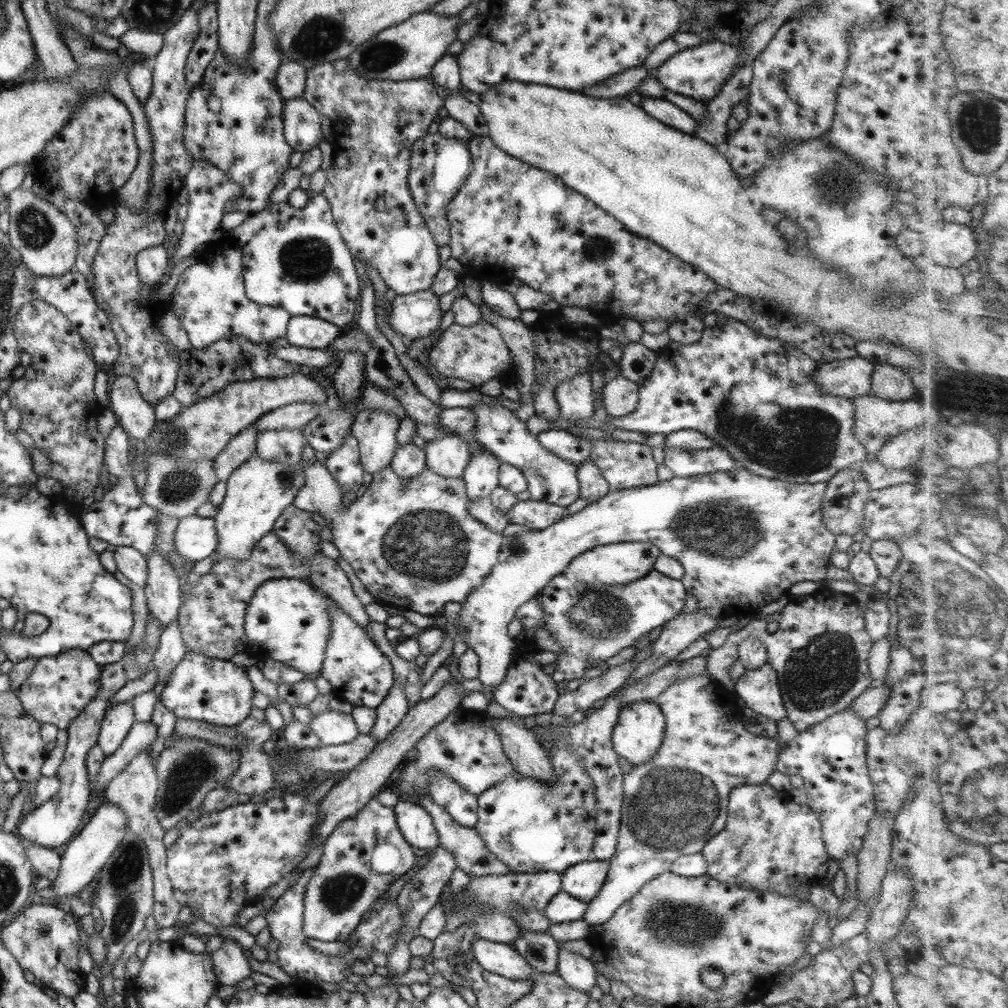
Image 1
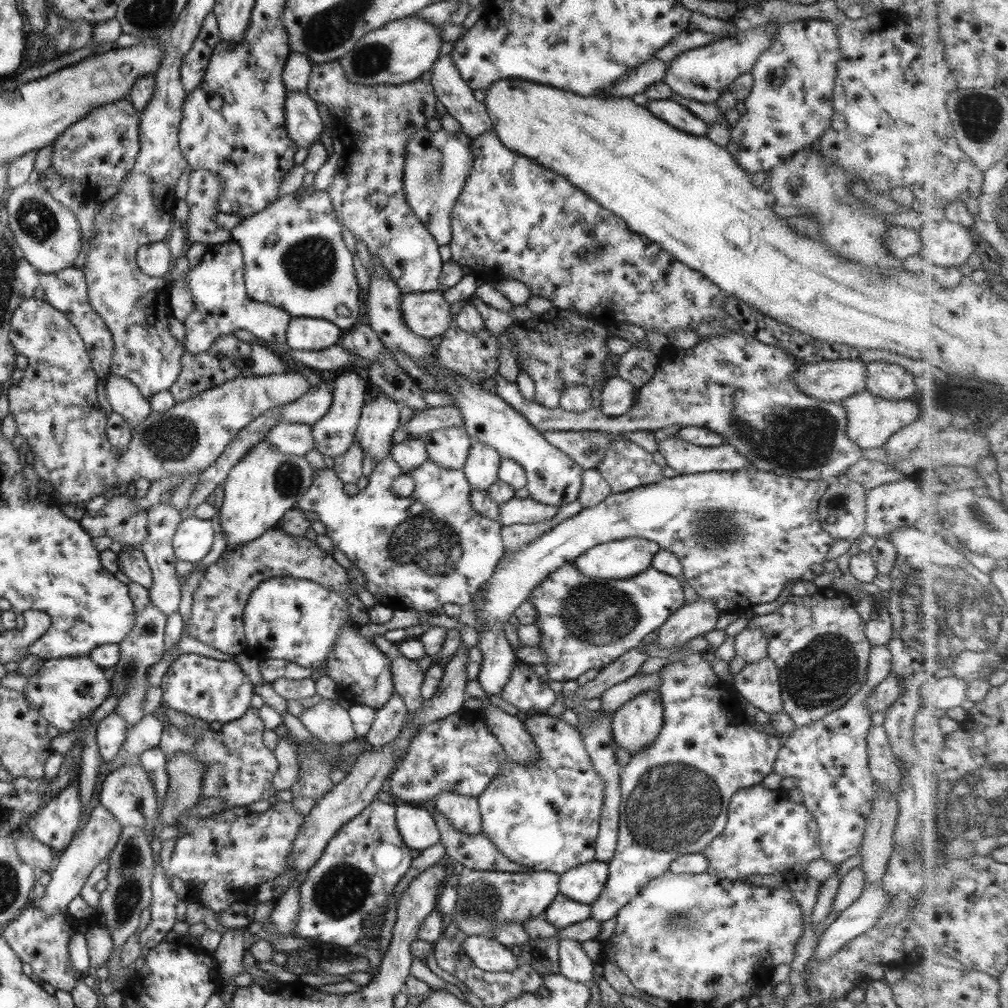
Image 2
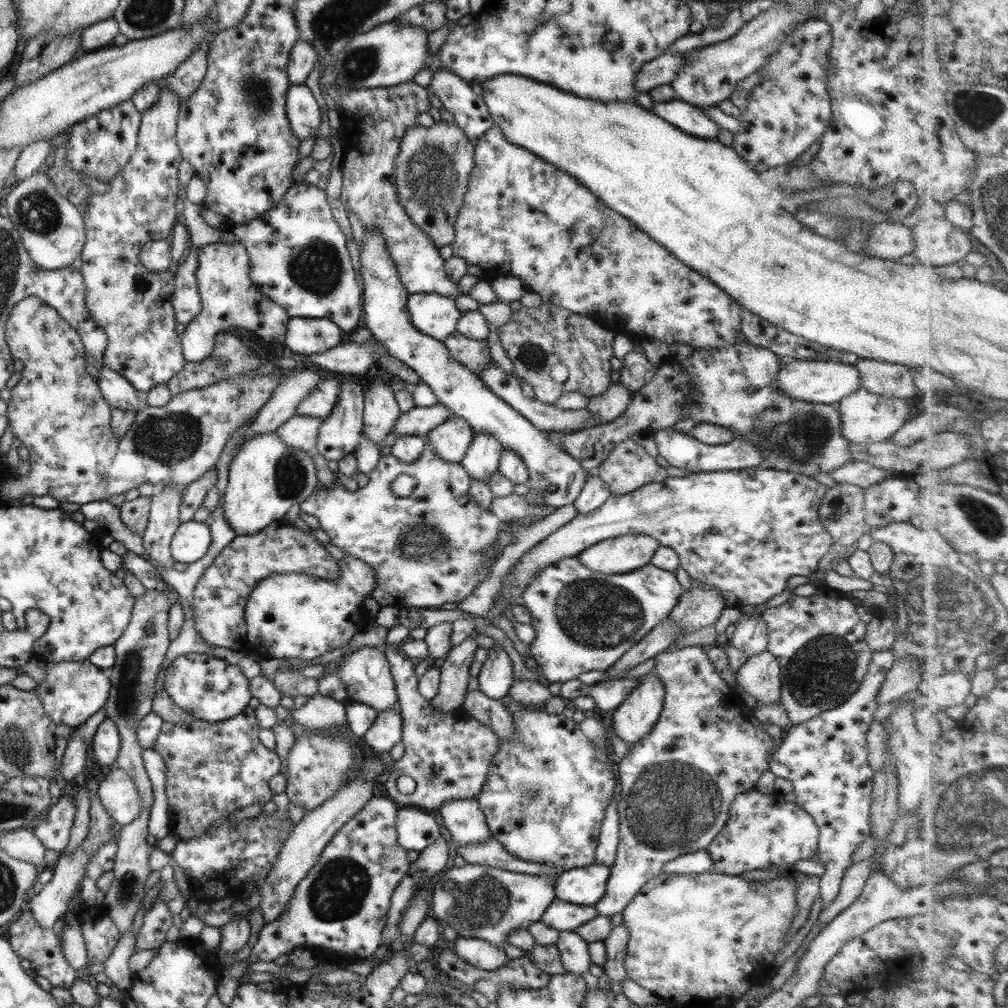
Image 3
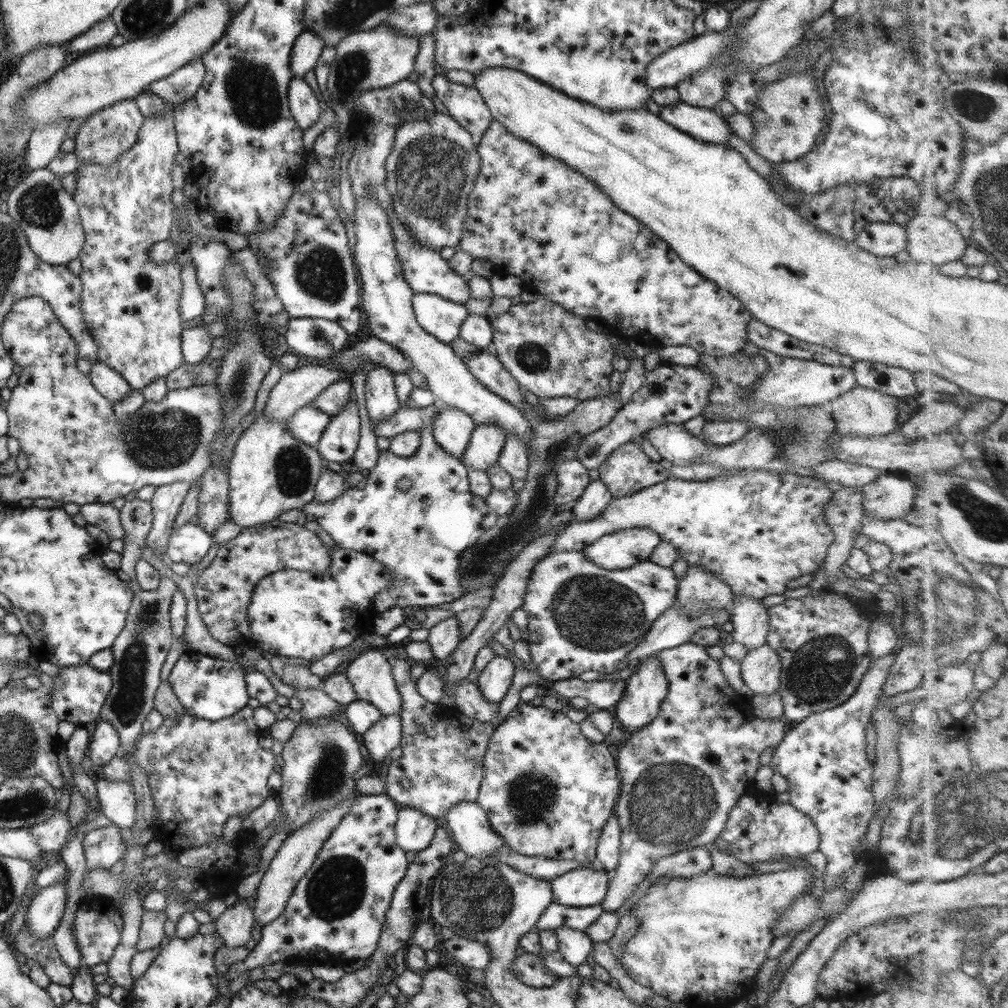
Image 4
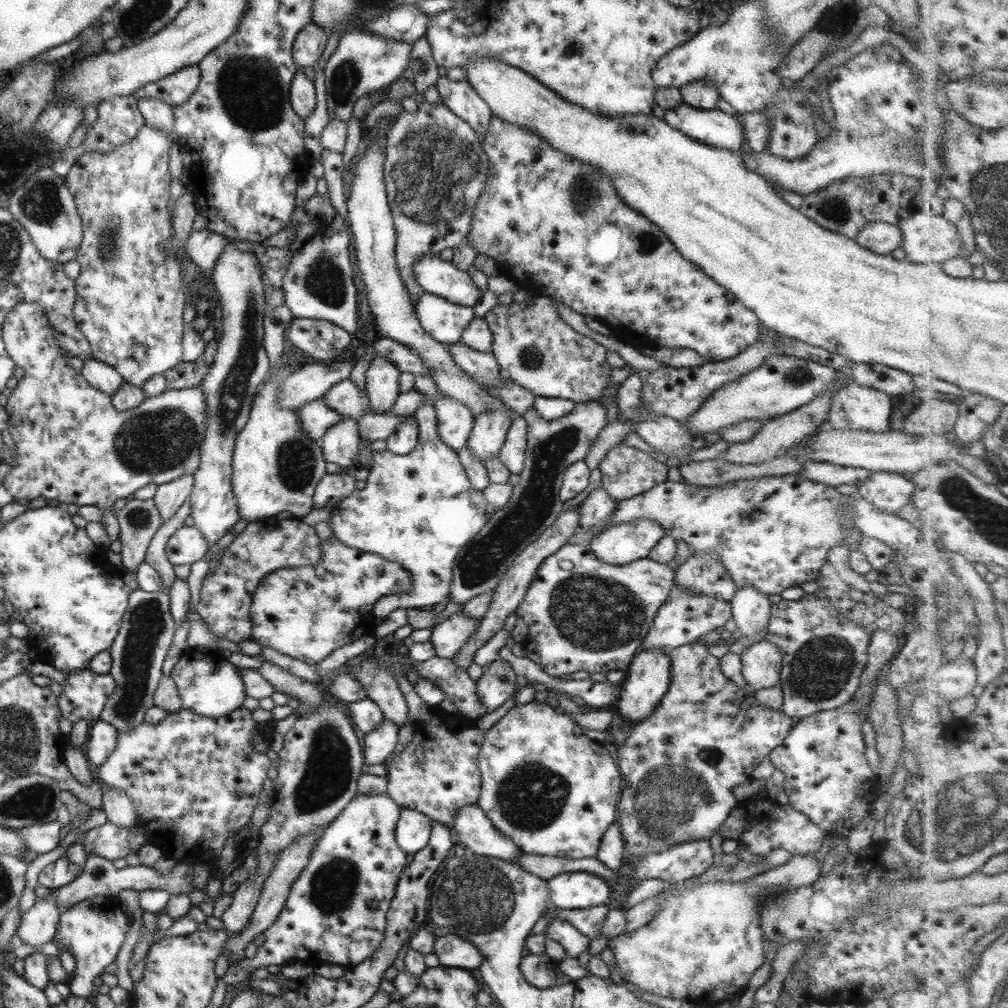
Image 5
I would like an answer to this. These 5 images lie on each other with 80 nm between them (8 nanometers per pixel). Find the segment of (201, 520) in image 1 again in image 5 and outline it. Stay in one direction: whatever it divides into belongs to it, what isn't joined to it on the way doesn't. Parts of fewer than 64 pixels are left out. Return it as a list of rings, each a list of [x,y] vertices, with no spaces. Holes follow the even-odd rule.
[[[193,525],[178,528],[166,542],[165,554],[171,564],[191,564],[208,552],[208,542]]]

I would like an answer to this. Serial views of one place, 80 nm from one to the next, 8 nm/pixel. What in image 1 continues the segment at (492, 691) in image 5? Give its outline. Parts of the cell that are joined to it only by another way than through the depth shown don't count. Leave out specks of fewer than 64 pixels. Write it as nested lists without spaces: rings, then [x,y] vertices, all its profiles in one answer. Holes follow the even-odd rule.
[[[733,466],[732,469],[727,472],[713,472],[700,476],[691,476],[689,478],[672,477],[670,480],[658,481],[649,486],[607,491],[607,494],[604,494],[599,500],[588,503],[582,509],[575,510],[575,512],[565,515],[563,518],[543,530],[528,530],[524,533],[516,534],[514,537],[502,537],[501,544],[497,551],[495,564],[483,577],[479,586],[476,586],[467,593],[465,600],[460,603],[460,610],[457,616],[458,626],[464,628],[464,642],[467,648],[473,650],[478,656],[477,680],[483,685],[487,693],[495,690],[495,688],[499,686],[499,682],[503,682],[505,671],[512,661],[516,645],[515,639],[507,635],[507,624],[509,624],[511,618],[515,616],[517,607],[527,602],[530,598],[533,598],[541,589],[545,588],[547,583],[554,576],[562,574],[564,568],[571,562],[572,558],[575,558],[575,556],[586,550],[595,548],[595,546],[615,544],[616,542],[648,542],[649,544],[656,546],[660,554],[677,559],[677,562],[680,562],[680,565],[684,570],[680,581],[682,582],[684,589],[697,600],[696,608],[717,620],[735,616],[741,619],[741,621],[745,621],[751,616],[758,615],[759,607],[768,602],[775,602],[781,594],[787,594],[787,590],[790,586],[793,586],[795,582],[809,580],[809,582],[819,584],[819,582],[823,581],[825,578],[825,572],[829,565],[829,554],[831,554],[831,549],[833,549],[835,542],[835,535],[830,530],[827,530],[827,527],[823,524],[821,505],[825,489],[826,484],[823,482],[815,484],[782,482],[775,479],[767,479],[754,475],[751,476],[751,473],[744,470],[743,467],[735,468],[735,466]]]

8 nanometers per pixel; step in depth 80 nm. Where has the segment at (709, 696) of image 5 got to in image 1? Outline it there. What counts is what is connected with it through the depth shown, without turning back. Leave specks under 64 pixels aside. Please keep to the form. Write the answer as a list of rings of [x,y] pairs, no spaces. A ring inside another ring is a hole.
[[[704,670],[701,675],[695,677],[689,677],[689,679],[679,679],[675,683],[671,683],[671,686],[667,687],[667,690],[659,694],[659,697],[655,700],[655,703],[659,706],[661,713],[664,717],[664,733],[663,741],[659,745],[659,751],[655,752],[655,757],[647,761],[647,763],[640,764],[639,766],[633,766],[629,773],[623,775],[623,798],[621,803],[621,819],[618,827],[618,835],[616,840],[616,849],[613,856],[610,857],[610,865],[599,892],[592,898],[584,910],[582,919],[583,922],[587,922],[589,927],[593,927],[594,924],[602,925],[609,920],[609,917],[626,901],[630,896],[633,896],[646,882],[649,882],[652,878],[663,874],[670,870],[672,862],[679,855],[695,854],[699,853],[703,848],[703,845],[715,834],[723,830],[726,822],[728,794],[729,791],[737,785],[758,785],[762,782],[766,782],[767,777],[775,771],[776,761],[779,749],[781,746],[776,739],[764,739],[759,735],[753,735],[749,733],[742,724],[742,718],[740,715],[741,705],[738,699],[732,693],[727,693],[725,689],[719,685],[715,680],[711,679],[711,676]]]

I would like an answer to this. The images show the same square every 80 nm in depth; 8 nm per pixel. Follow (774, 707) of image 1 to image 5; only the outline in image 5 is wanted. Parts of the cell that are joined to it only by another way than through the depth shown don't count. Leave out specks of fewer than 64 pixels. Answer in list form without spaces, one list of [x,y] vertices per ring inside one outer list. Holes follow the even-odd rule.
[[[757,640],[740,652],[739,657],[741,675],[753,692],[778,685],[782,656],[774,644]]]

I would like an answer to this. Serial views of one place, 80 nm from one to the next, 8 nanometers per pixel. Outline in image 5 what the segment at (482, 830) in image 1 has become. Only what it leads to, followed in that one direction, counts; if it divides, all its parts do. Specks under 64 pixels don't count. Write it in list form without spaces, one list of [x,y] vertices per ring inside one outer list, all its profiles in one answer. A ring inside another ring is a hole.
[[[532,701],[515,704],[499,721],[483,735],[481,750],[477,755],[480,772],[480,791],[476,805],[487,816],[492,826],[513,841],[513,844],[525,855],[551,856],[557,858],[579,859],[596,858],[601,835],[607,826],[616,823],[616,806],[622,789],[622,778],[618,766],[613,762],[606,748],[599,742],[593,742],[583,735],[583,730],[568,719],[566,715],[556,714],[546,703]]]

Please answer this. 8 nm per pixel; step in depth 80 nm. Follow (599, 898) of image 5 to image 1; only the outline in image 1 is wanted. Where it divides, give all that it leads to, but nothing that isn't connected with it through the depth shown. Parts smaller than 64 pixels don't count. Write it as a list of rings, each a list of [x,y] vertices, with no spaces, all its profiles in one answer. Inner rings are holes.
[[[587,860],[567,867],[561,874],[561,888],[571,897],[588,903],[605,882],[609,861]]]

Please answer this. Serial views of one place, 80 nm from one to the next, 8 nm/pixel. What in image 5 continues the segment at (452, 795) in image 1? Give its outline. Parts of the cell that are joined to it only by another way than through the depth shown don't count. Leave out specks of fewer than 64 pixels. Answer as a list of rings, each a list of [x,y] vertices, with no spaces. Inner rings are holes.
[[[476,804],[462,807],[463,808],[457,810],[457,814],[455,814],[455,818],[451,821],[450,826],[450,828],[455,830],[455,834],[457,834],[457,840],[459,840],[458,844],[461,844],[465,850],[468,850],[477,856],[498,858],[499,860],[510,863],[516,862],[516,858],[523,854],[523,852],[520,852],[513,844],[513,841],[497,831]]]

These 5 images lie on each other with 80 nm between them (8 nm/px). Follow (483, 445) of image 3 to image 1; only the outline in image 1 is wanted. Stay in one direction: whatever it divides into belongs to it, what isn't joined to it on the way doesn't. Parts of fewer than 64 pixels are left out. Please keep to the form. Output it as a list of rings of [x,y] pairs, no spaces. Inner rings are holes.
[[[487,450],[471,455],[463,471],[464,491],[468,503],[476,498],[489,497],[498,486],[499,460]]]

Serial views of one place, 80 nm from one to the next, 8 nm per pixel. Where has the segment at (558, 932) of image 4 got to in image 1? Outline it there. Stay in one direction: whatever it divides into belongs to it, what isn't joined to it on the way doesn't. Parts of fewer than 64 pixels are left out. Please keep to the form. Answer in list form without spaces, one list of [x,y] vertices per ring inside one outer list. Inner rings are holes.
[[[559,949],[556,973],[573,990],[589,993],[596,986],[595,972],[589,959],[583,958],[575,952]]]

